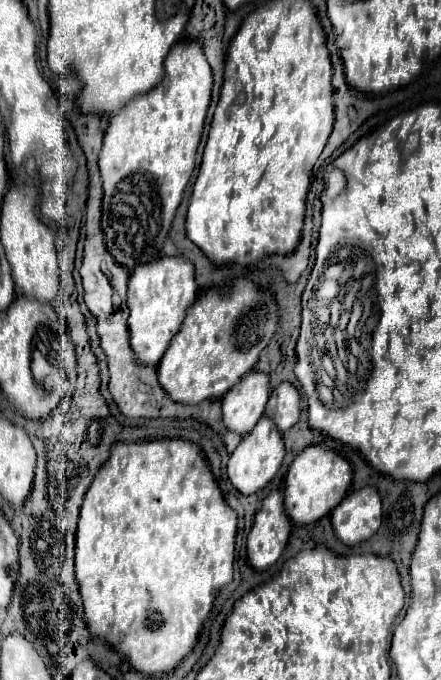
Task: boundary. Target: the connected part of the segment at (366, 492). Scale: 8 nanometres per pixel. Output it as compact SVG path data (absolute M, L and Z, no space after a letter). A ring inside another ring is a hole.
M372 486L354 490L332 510L334 532L348 546L368 540L378 530L380 522L382 504L378 490Z

